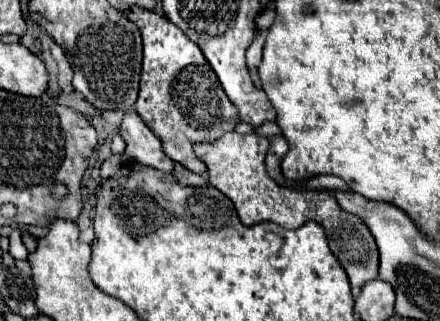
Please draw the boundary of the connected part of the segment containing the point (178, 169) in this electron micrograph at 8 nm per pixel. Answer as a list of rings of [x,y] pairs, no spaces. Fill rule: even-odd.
[[[174,163],[174,171],[172,171],[174,179],[180,183],[180,185],[206,185],[206,177],[204,175],[196,175],[192,171],[188,171],[186,167],[182,167],[180,163]]]

